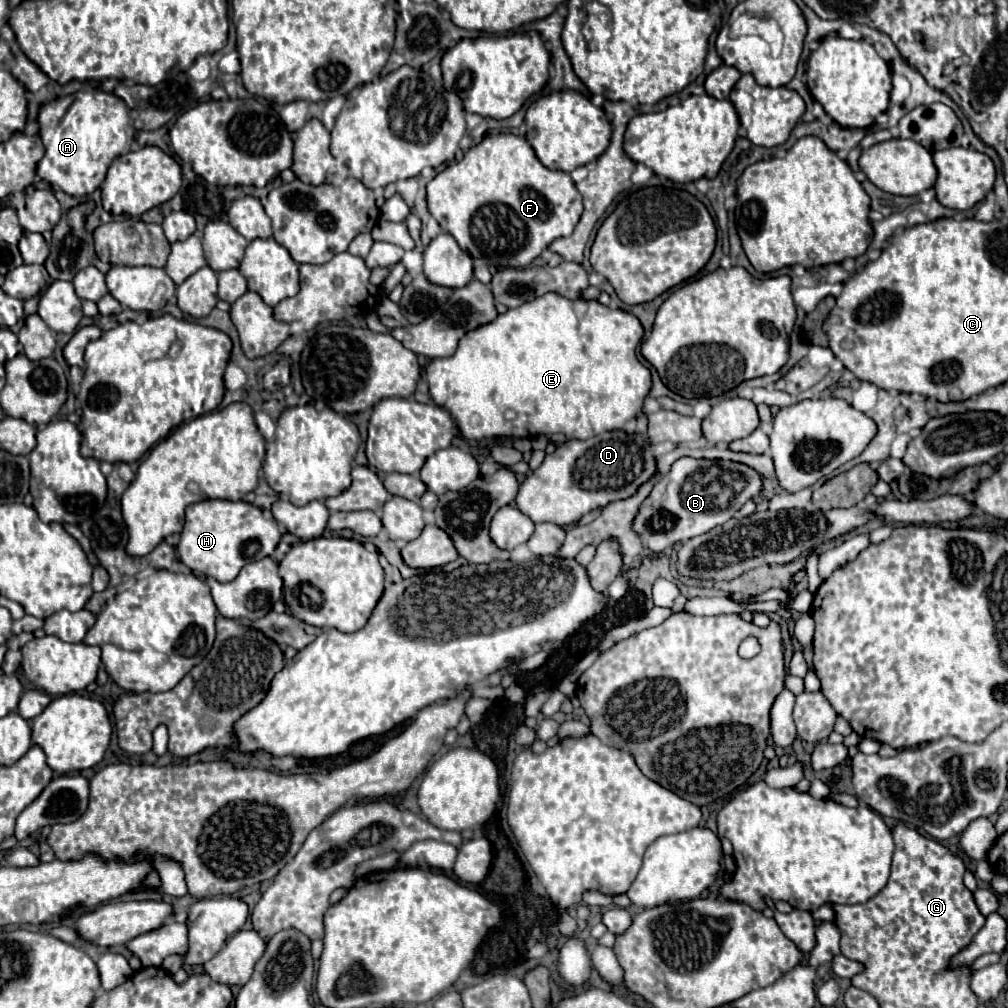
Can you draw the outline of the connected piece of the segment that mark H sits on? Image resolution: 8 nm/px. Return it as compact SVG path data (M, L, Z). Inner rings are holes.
M201 500L185 508L185 528L177 544L177 556L193 572L201 572L219 582L229 582L245 564L271 556L279 540L281 532L277 522L265 518L257 506L249 502Z

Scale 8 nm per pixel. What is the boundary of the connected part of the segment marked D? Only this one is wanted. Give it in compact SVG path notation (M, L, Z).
M623 430L603 432L589 440L567 440L553 454L547 454L543 464L521 484L515 502L533 522L569 526L597 506L607 506L609 502L633 496L653 474L655 458L647 438L643 446L643 436L639 434Z

